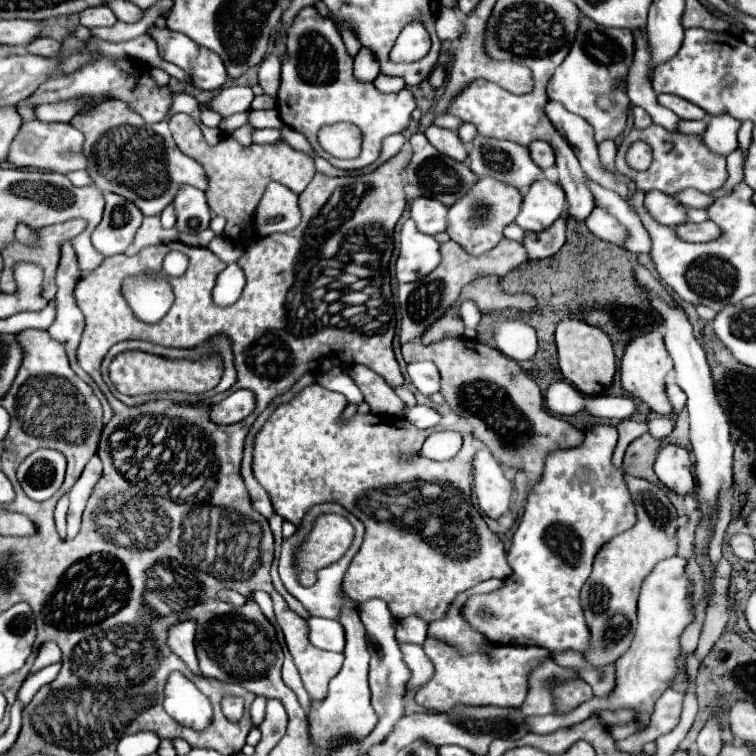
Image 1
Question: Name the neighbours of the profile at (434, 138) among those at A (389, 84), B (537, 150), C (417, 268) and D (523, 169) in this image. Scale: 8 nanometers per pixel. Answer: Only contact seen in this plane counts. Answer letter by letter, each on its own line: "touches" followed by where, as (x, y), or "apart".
A: apart
B: apart
C: apart
D: touches (468, 153)

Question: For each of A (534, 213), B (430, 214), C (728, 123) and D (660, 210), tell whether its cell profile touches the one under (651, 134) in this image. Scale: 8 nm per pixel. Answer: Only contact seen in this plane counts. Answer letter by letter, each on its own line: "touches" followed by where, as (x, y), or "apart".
A: apart
B: apart
C: touches (709, 147)
D: touches (661, 191)

